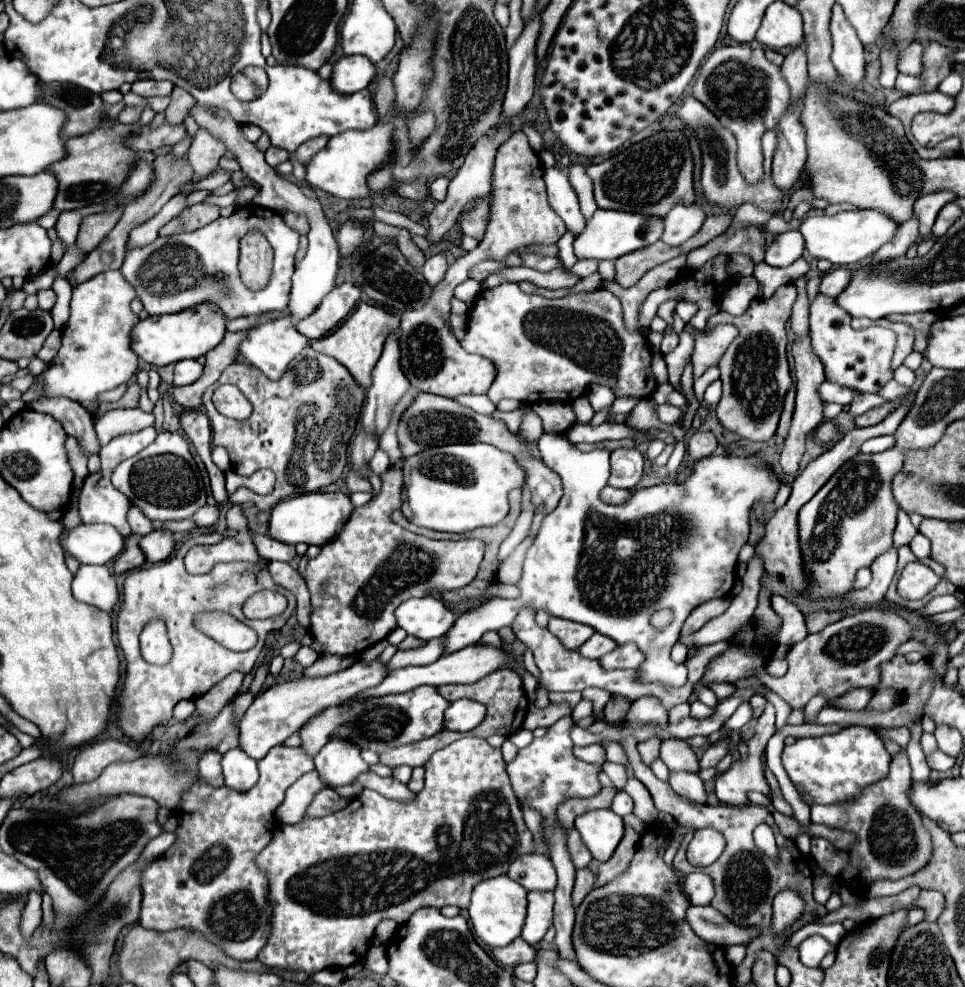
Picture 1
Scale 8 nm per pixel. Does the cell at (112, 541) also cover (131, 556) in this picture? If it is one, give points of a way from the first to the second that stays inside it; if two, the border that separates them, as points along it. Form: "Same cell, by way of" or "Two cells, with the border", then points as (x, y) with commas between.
Two cells, with the border (110, 565), (112, 560), (119, 556), (122, 553), (122, 550), (125, 548), (125, 538)

